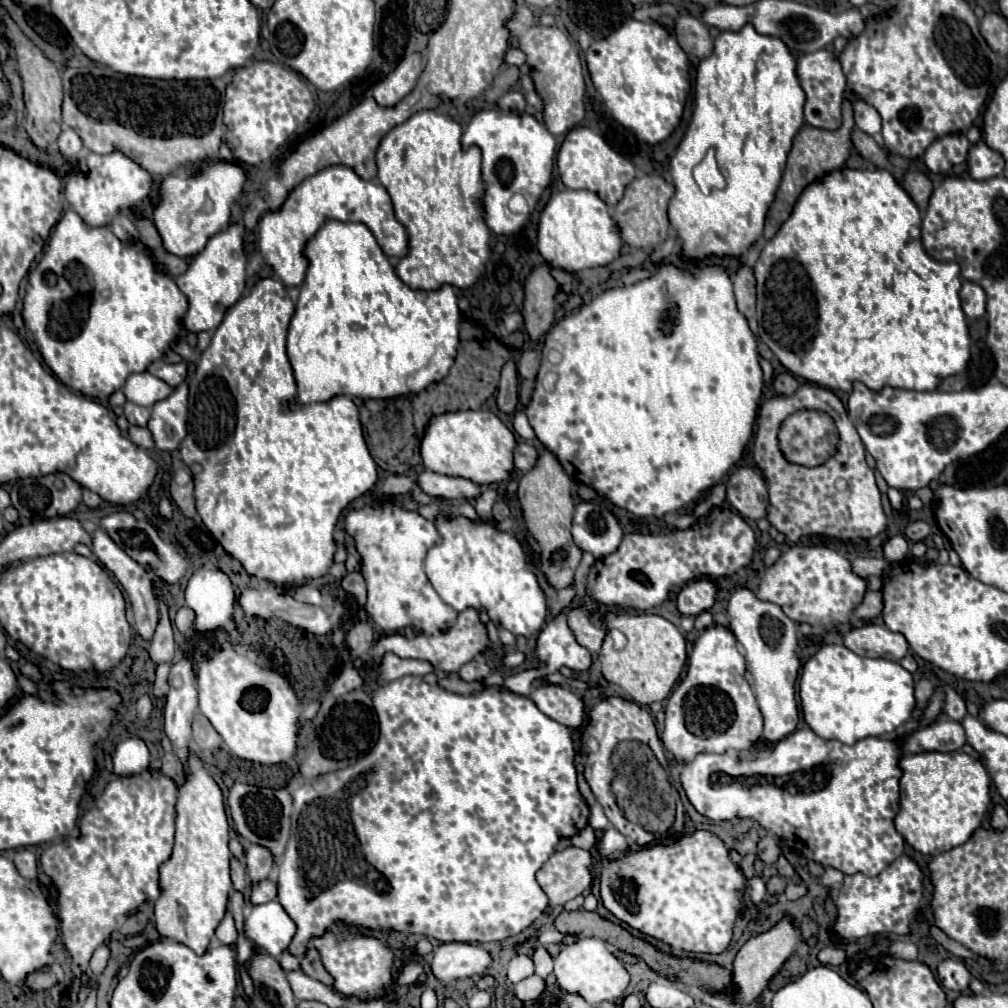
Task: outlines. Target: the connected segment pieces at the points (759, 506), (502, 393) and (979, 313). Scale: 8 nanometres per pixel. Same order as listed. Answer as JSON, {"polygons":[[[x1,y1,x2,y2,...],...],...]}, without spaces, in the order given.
{"polygons":[[[749,467,737,469,727,479,727,503,745,519,759,521,767,515,767,487,759,473]],[[507,361,501,371,501,381,499,381,499,395,497,395,497,405,503,413,513,413,519,399,517,399,517,367,515,361]],[[963,281,963,287,959,291,961,295,961,307,967,317,983,317,987,311,987,297,985,291,973,283,973,281]]]}

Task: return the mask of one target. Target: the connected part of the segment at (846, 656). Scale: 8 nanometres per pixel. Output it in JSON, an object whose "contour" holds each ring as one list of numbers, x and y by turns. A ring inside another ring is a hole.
{"contour":[[843,645,821,647,805,665,799,681,799,697,807,725,823,739,839,739,841,743,857,743,865,737,889,735,907,723,915,711,915,683,913,675,897,661,859,657]]}

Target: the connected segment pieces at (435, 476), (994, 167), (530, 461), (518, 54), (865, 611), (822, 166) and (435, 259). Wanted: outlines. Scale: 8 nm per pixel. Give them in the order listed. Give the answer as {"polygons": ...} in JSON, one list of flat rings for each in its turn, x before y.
{"polygons":[[[415,471,417,487,427,493,429,497,443,497,443,499,475,499,481,493,481,487,463,477,447,477,435,471]],[[983,141,975,143,969,149,969,157,967,157,967,173,969,173,969,177,973,177,977,181,985,181,985,179,1001,175,1003,167,1005,167,1005,161,1003,161,1001,153,993,151]],[[521,443,515,447,513,451,513,463,515,463,515,469,525,473,529,471,537,461,537,455,535,455,535,447,533,445,527,445,527,443]],[[511,45,509,49,507,49,507,55,505,55,505,61,509,63,509,65,517,65,517,67,521,67,523,63,525,63,525,53,519,49,519,47,515,47,515,45]],[[867,591,863,597,863,603,857,607,855,615,861,619,873,619,881,615,883,611,883,595,881,591]],[[803,125,799,129,799,133,793,139,793,147,789,151,787,167,783,171,781,185,777,189,775,201,771,203,771,207,767,211,765,231,763,231,765,241,773,239,773,235,781,229,781,225,789,219,799,195,805,191,807,185,815,183,817,177,821,181,825,175,829,175,829,173,833,173,833,171,837,171,837,169,841,169,845,165,849,149,851,149,851,139,849,139,849,131,845,127,841,127,837,131,823,131,823,129,817,129,817,127,811,127,811,125]],[[425,109,393,127,383,137,377,151,379,181,391,195,395,217,409,235,409,255,399,261,397,275,413,289,431,291,441,285,455,285,461,289,471,287,489,259,489,227,483,211,485,181,481,177,481,151,477,147,463,149,461,135,463,129,457,121,439,109]]]}

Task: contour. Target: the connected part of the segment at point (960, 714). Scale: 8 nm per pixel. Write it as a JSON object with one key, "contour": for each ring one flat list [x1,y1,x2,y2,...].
{"contour":[[945,685,945,713,953,719,953,721,957,721,957,723,961,723,963,721,963,717,967,715,967,707,965,707,965,701,963,701,963,697,961,695,957,695,951,687,947,687]]}

